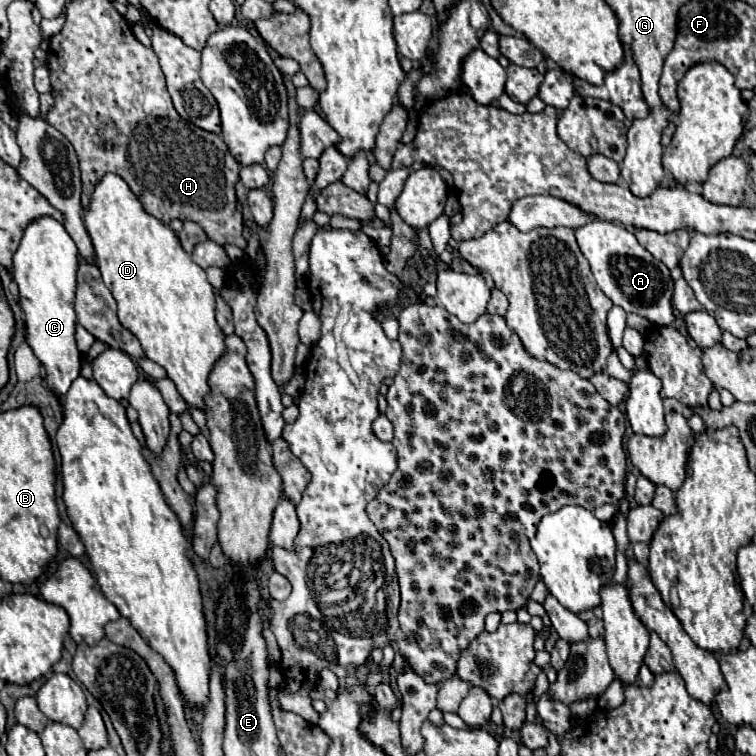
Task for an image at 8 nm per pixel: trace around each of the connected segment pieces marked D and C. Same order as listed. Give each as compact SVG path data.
M107 173L97 183L91 195L89 211L85 213L85 227L93 241L103 283L109 287L119 305L121 325L141 341L145 355L167 371L167 377L177 385L177 391L185 399L187 407L201 409L201 405L205 405L205 393L209 393L209 369L213 369L213 361L225 353L225 337L221 337L221 327L215 321L215 293L205 271L193 263L189 253L181 249L181 243L171 227L143 211L139 199L119 175Z
M37 217L23 233L21 245L13 257L13 279L19 285L21 307L27 319L27 341L47 371L47 385L55 395L67 393L81 373L81 353L75 345L75 273L77 245L61 221L53 217Z

